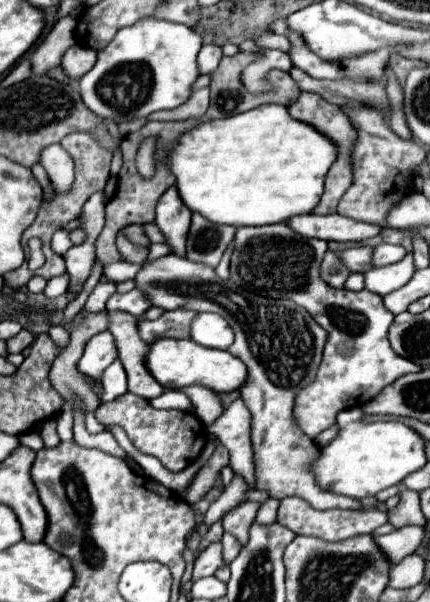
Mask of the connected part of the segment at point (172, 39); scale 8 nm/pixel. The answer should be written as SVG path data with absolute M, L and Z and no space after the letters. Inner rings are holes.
M151 16L135 22L129 28L121 28L111 44L97 52L95 66L79 80L79 92L83 96L83 102L103 120L115 122L147 118L155 110L177 108L191 96L193 84L199 78L197 54L201 46L203 38L193 28ZM113 72L123 72L131 76L131 84L125 92L123 104L109 104L99 94L99 88L105 88L105 82Z

